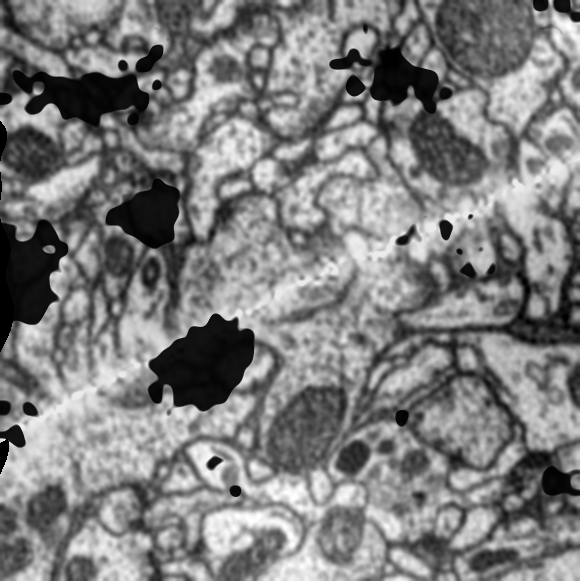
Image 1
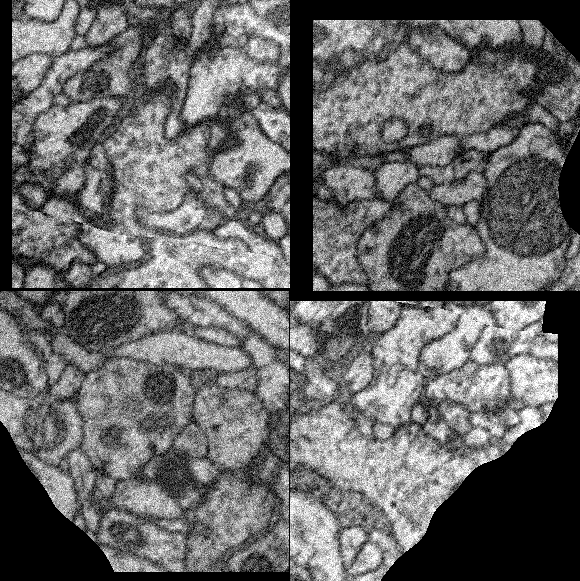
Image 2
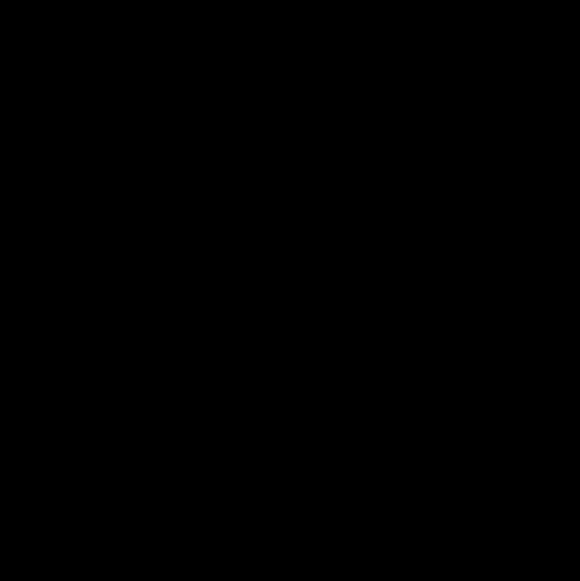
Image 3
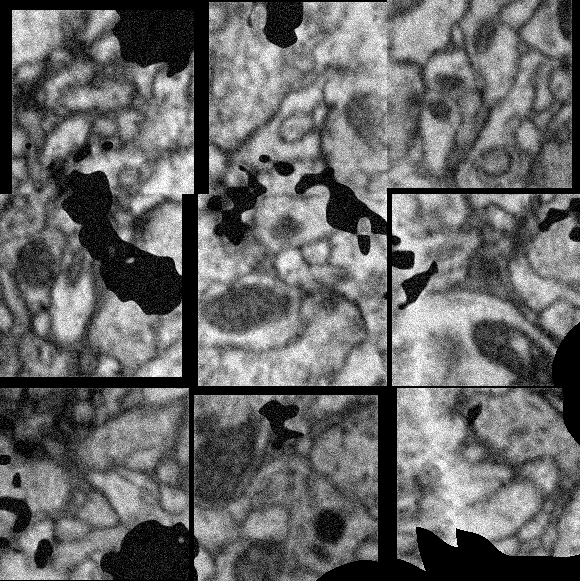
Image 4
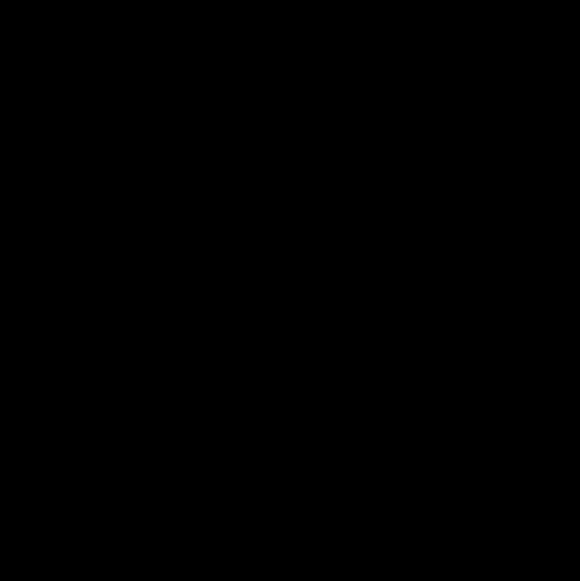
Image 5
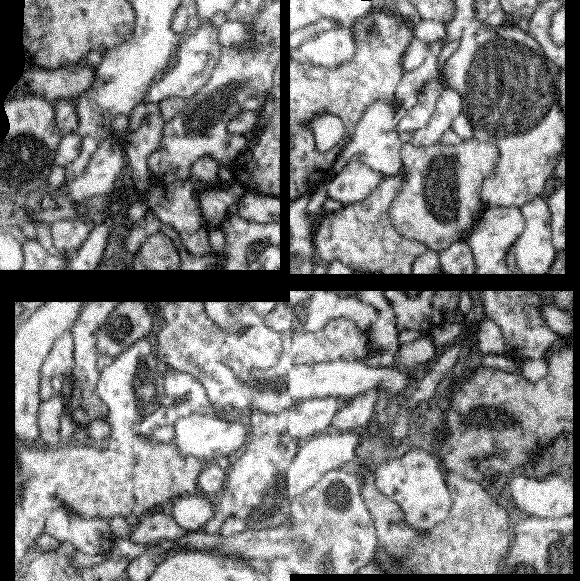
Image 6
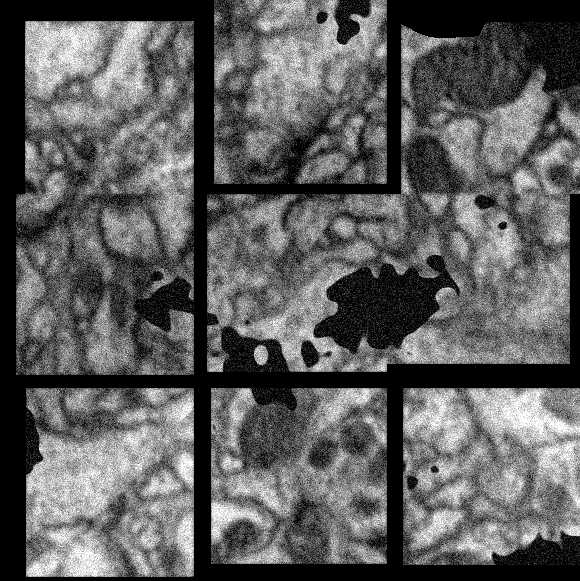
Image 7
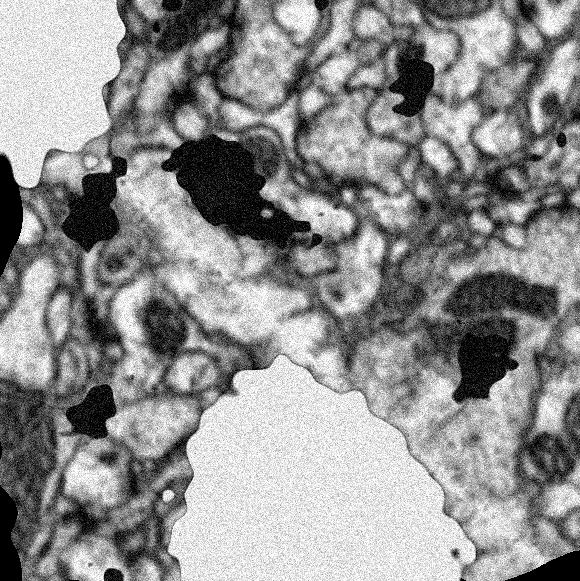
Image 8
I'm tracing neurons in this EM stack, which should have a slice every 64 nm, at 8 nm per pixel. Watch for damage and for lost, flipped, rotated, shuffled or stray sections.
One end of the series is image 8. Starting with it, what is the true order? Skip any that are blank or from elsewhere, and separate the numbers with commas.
8, 6, 2, 7, 1, 4

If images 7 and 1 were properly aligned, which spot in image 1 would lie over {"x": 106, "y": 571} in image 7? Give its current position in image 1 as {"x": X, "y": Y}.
{"x": 131, "y": 569}

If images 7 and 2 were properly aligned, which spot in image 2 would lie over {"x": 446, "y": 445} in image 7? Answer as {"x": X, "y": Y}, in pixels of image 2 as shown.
{"x": 218, "y": 456}

